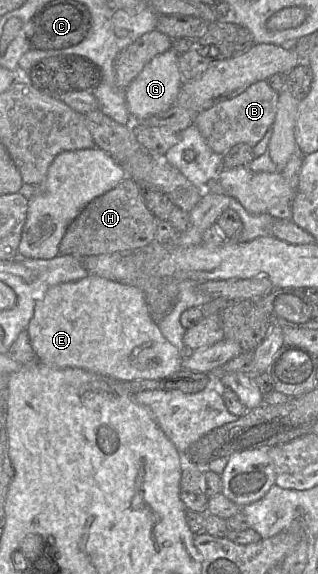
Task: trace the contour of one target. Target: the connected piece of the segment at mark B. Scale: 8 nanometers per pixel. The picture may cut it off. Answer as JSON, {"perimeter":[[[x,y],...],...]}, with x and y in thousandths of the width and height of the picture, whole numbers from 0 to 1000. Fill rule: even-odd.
{"perimeter":[[[840,139],[811,141],[742,169],[695,176],[645,193],[623,197],[607,216],[616,218],[651,253],[704,275],[704,270],[742,251],[770,249],[802,256],[833,237],[843,225],[858,221],[874,188],[877,164],[877,160],[862,159],[846,150]]]}

